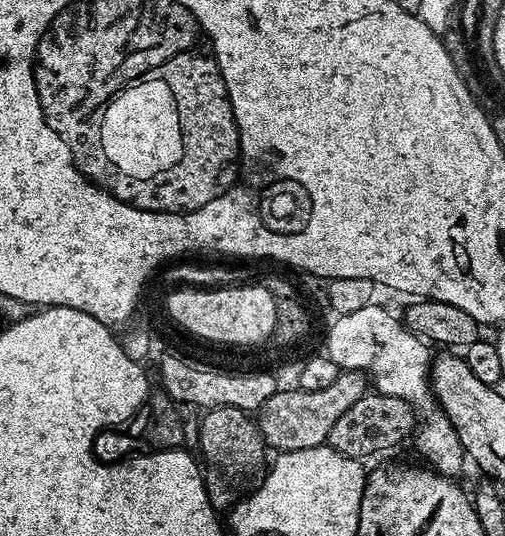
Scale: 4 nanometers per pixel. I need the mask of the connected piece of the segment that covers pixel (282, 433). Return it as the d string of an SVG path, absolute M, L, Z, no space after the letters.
M341 371L335 381L327 385L327 389L278 389L259 412L260 429L266 444L277 453L322 446L328 440L335 421L339 421L339 417L343 417L355 401L362 399L370 387L370 380L364 371Z

